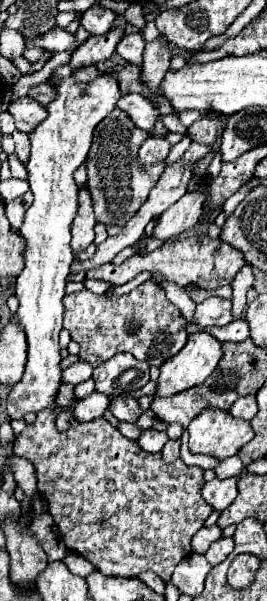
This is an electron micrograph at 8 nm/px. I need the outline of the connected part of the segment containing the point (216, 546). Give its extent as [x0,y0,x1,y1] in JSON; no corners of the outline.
[205,538,235,566]

